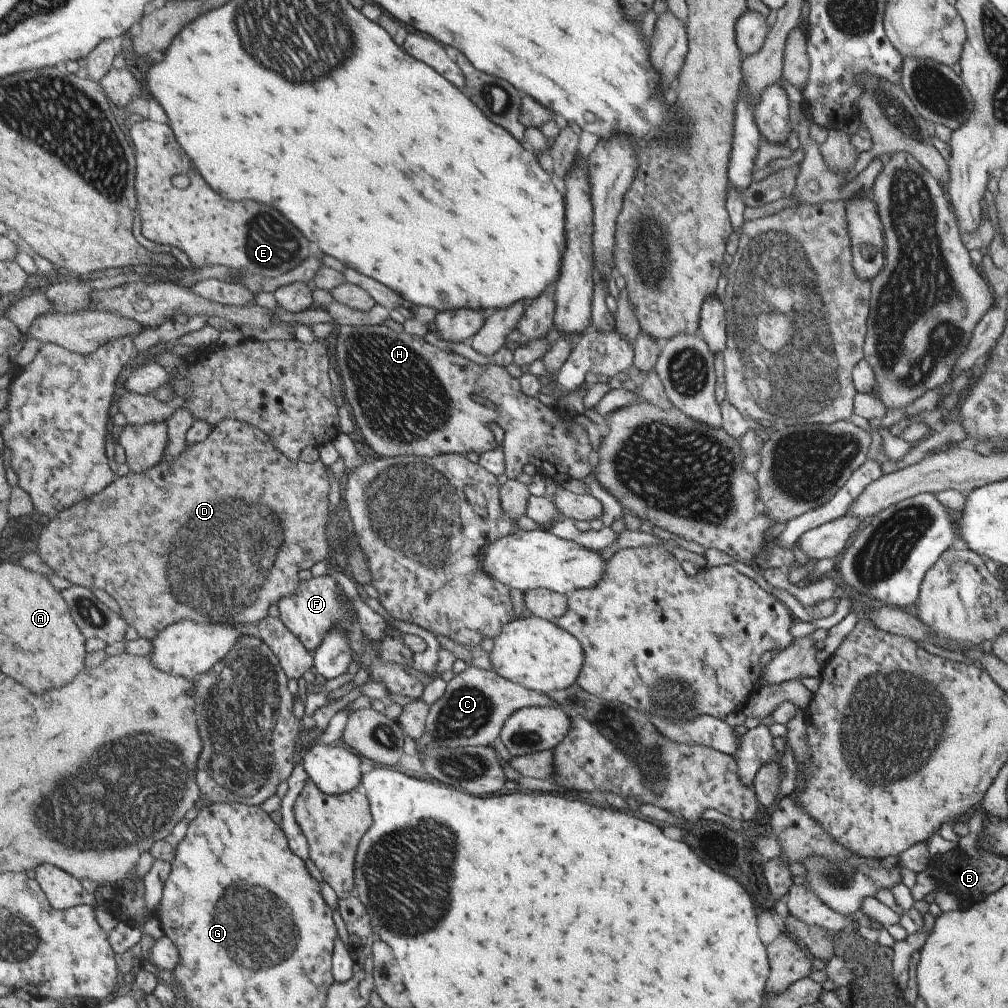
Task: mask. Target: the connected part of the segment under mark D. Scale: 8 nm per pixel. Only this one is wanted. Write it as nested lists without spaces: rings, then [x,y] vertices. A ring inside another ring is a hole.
[[[225,419],[222,420],[215,428],[213,432],[203,441],[194,445],[189,445],[186,449],[172,461],[162,461],[157,466],[150,468],[149,470],[143,472],[133,472],[130,471],[122,477],[116,477],[116,479],[107,487],[103,492],[97,493],[87,499],[83,499],[78,503],[75,503],[73,506],[64,508],[56,517],[52,517],[49,520],[49,524],[46,525],[38,539],[37,555],[47,564],[57,576],[65,578],[73,585],[83,585],[84,587],[89,588],[99,588],[103,589],[107,594],[109,594],[114,600],[119,604],[121,614],[123,618],[128,622],[130,626],[136,630],[139,636],[144,639],[155,640],[160,632],[163,632],[167,627],[171,627],[172,624],[179,622],[180,620],[193,619],[201,624],[225,624],[229,623],[232,625],[249,625],[254,626],[261,622],[265,617],[267,617],[267,612],[271,608],[271,604],[279,602],[282,598],[291,596],[296,590],[297,587],[301,584],[301,572],[305,572],[305,569],[312,569],[317,563],[321,561],[330,561],[330,542],[329,542],[329,533],[328,533],[328,524],[330,523],[331,517],[333,514],[330,512],[331,506],[329,504],[329,490],[331,490],[331,476],[327,472],[327,465],[323,464],[321,460],[317,459],[312,463],[302,462],[301,460],[291,460],[284,452],[281,452],[281,449],[276,445],[276,442],[264,431],[254,427],[253,425],[247,424],[241,419]],[[241,560],[247,560],[251,566],[265,566],[271,570],[271,574],[267,574],[267,580],[265,584],[251,584],[251,576],[241,576]],[[251,586],[263,586],[259,590],[259,600],[251,606]]]

